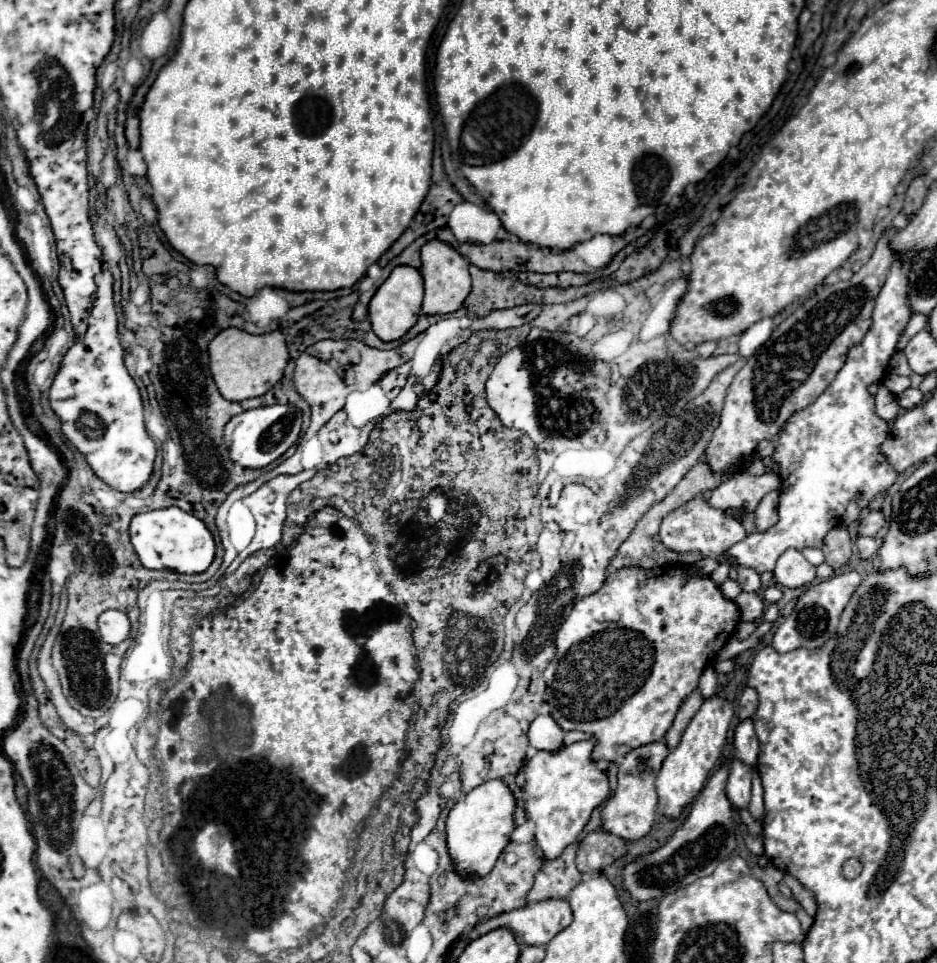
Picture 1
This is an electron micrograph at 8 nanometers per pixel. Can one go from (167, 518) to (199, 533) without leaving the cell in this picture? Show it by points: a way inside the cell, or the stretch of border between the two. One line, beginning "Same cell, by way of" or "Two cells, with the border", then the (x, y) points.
Same cell, by way of (181, 532)

